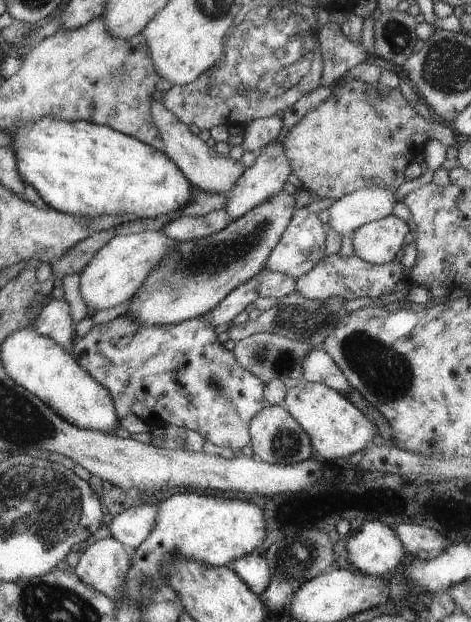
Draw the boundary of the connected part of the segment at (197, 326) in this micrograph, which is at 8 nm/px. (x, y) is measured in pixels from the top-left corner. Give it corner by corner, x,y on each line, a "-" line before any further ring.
126,313
108,323
94,325
83,337
74,338
72,353
77,365
109,391
119,421
128,415
144,423
156,417
169,425
194,431
214,446
236,451
249,442
249,422
266,407
264,383
238,366
231,351
222,349
212,327
206,327
204,317
146,328
137,327
133,317
128,318

